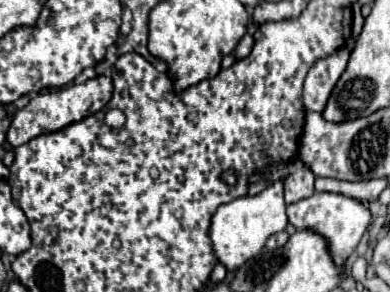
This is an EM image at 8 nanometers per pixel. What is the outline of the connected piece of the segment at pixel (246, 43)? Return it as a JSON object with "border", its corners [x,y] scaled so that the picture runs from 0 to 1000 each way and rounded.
{"border":[[[628,113],[623,120],[623,134],[613,140],[613,154],[603,161],[603,195],[608,202],[623,202],[623,195],[633,195],[638,182],[644,182],[644,168],[649,168],[649,154],[654,154],[654,134],[649,134],[649,120],[638,120],[638,113]]]}

